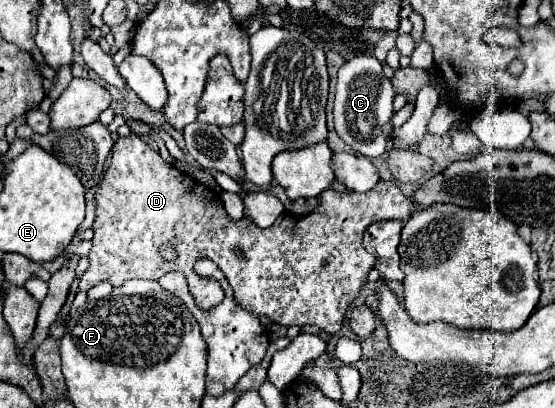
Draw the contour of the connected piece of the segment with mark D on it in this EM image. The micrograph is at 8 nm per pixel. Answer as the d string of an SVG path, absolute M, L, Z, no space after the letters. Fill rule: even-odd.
M131 133L115 143L111 163L95 193L97 219L93 223L93 251L89 253L89 269L79 277L79 289L87 291L99 281L109 281L113 287L121 287L129 279L159 279L167 271L181 271L191 289L193 265L197 259L207 257L223 269L229 285L235 291L237 303L247 311L255 315L267 315L279 325L315 325L329 335L337 335L343 327L347 307L359 297L363 285L367 283L367 273L375 265L375 257L361 245L365 229L383 219L407 221L415 211L415 205L401 193L395 181L381 181L377 187L373 187L373 191L367 193L337 193L333 189L325 189L319 199L321 203L317 211L305 217L293 217L285 213L269 229L261 229L245 217L233 223L229 221L223 201L215 191L195 183L195 179L191 179L187 173L181 173L173 165L163 163L155 149ZM163 243L175 245L175 261L167 263L159 259L157 249Z

